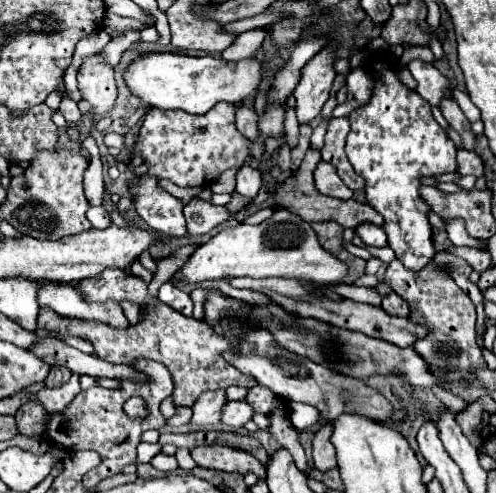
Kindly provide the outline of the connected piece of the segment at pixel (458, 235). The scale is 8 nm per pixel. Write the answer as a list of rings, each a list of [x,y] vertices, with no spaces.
[[[462,220],[446,222],[446,232],[448,232],[452,244],[456,244],[456,246],[476,246],[476,248],[480,248],[480,244],[472,236],[468,236],[468,232],[464,230]]]

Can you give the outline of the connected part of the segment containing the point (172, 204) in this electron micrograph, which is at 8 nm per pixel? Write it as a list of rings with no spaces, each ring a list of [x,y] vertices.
[[[142,176],[142,180],[136,178],[130,188],[134,192],[136,212],[152,230],[168,238],[188,236],[184,226],[184,214],[180,210],[180,200],[170,196],[168,192],[162,192],[158,188],[158,180]]]

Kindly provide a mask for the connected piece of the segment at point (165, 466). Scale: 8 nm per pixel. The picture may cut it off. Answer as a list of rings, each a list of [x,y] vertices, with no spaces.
[[[156,454],[150,464],[156,468],[156,470],[162,470],[162,472],[172,472],[178,468],[176,464],[176,458],[174,456],[166,456],[166,454]]]

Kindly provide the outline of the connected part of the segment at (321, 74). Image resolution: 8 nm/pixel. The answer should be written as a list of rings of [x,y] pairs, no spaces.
[[[332,48],[316,54],[304,68],[298,82],[298,90],[294,90],[296,98],[296,120],[300,126],[310,124],[322,110],[324,102],[330,96],[332,82],[336,78],[336,70],[332,68]]]

